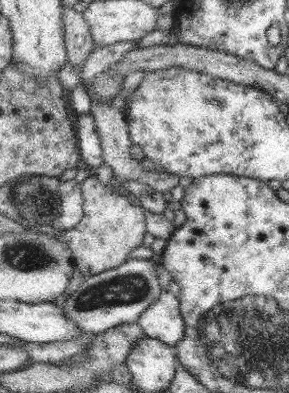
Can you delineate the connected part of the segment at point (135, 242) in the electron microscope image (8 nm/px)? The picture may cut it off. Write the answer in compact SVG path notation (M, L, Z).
M96 176L88 177L80 183L83 189L85 204L83 205L83 214L81 222L68 231L59 231L55 236L56 239L63 241L71 251L73 260L76 261L77 269L85 276L95 276L105 271L120 267L128 258L128 255L143 245L145 235L147 234L147 217L145 208L132 205L126 192L121 188L117 192L111 190L109 184L102 183Z

